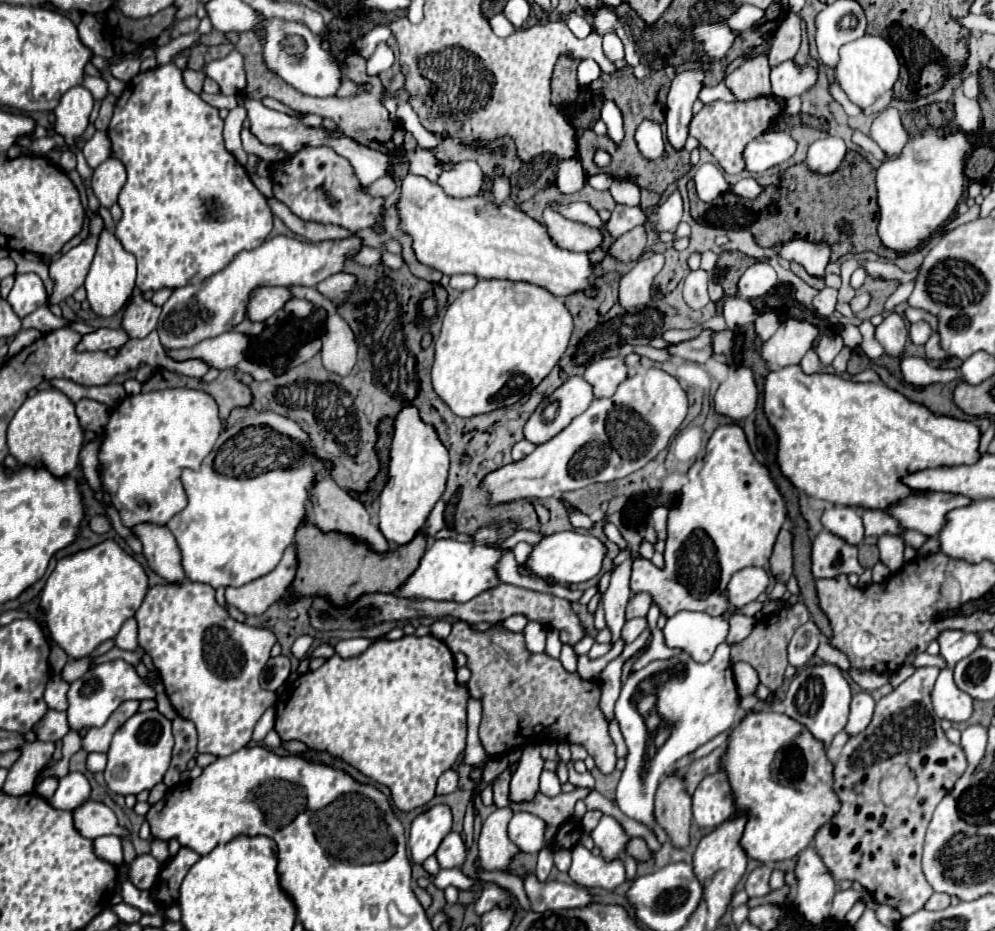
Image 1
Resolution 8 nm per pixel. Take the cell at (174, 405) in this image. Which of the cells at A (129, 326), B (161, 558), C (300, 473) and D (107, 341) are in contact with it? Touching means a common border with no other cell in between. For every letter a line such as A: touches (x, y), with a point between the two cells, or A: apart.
A: apart
B: touches (149, 523)
C: touches (193, 469)
D: apart

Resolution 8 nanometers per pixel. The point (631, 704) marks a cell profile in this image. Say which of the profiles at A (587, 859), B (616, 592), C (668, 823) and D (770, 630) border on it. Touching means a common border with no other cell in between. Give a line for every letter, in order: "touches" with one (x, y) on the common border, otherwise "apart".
A: apart
B: apart
C: touches (654, 797)
D: touches (729, 654)

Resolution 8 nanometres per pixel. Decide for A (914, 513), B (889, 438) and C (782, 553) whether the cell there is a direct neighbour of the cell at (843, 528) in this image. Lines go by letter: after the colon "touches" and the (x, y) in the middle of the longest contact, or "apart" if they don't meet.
A: apart
B: touches (845, 505)
C: apart

